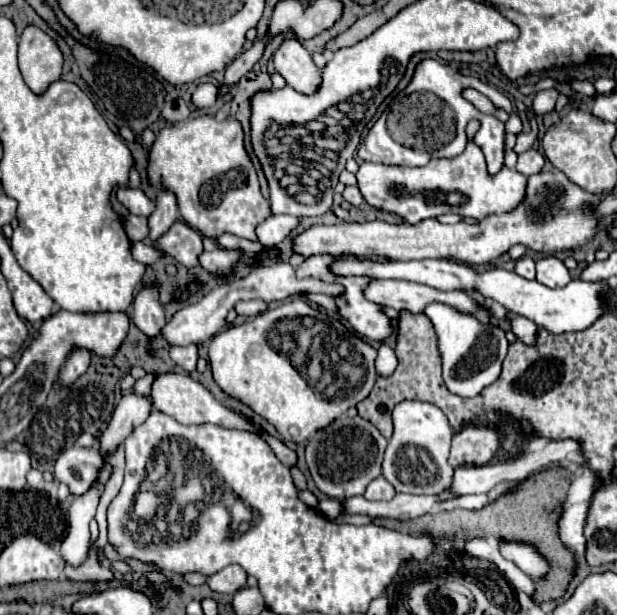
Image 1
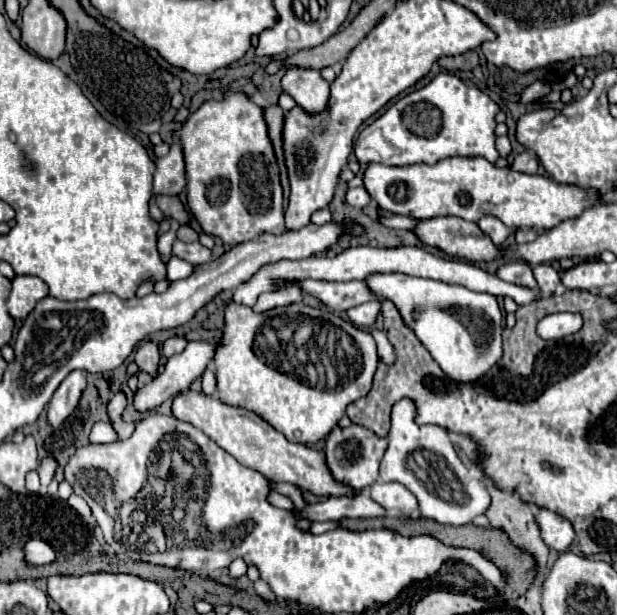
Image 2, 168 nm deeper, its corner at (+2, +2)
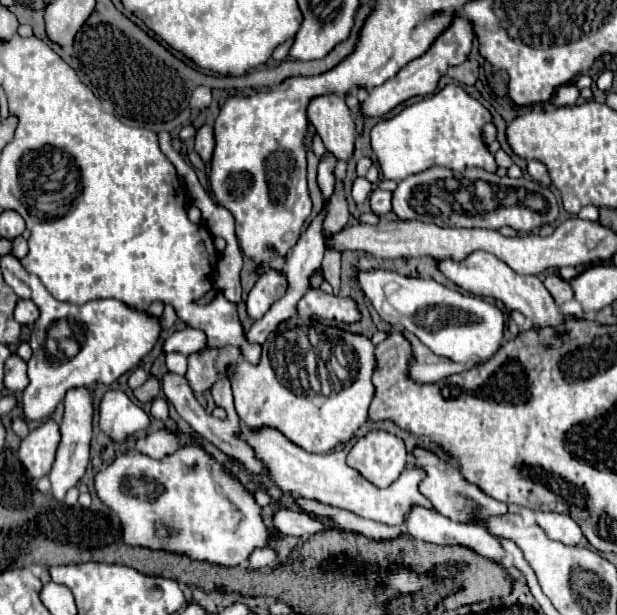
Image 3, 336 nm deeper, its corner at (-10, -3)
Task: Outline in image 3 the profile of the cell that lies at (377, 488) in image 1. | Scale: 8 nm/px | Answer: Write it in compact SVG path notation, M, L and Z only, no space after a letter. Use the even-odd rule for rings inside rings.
M412 505L408 509L408 513L404 517L404 531L408 535L412 535L412 537L416 537L420 541L428 541L428 543L438 543L438 545L464 545L464 547L476 549L476 553L480 553L482 557L494 559L498 563L502 563L502 559L504 559L504 551L502 551L500 543L490 533L486 533L482 527L450 521L448 517L440 515L438 511L428 509L428 507L422 507L422 505Z

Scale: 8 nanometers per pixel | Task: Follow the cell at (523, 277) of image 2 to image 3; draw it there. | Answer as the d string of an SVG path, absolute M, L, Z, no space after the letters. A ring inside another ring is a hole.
M474 251L464 261L458 261L458 263L456 261L440 261L440 269L450 281L460 285L462 289L466 289L474 295L482 295L482 297L490 295L494 299L500 299L508 309L516 309L516 311L524 313L526 317L532 319L534 327L560 325L568 319L568 315L558 311L552 295L548 293L548 289L536 275L520 275L520 273L512 271L506 263L502 263L498 257L494 257L492 253Z

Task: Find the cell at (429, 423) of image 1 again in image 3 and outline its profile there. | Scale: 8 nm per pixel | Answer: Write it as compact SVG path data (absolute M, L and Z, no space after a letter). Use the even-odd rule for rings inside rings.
M416 445L412 451L410 451L410 467L418 467L426 473L426 477L420 481L418 489L420 493L432 503L432 507L442 513L444 517L452 519L452 521L458 521L458 523L472 523L474 517L482 517L482 519L488 519L488 517L500 517L504 515L508 509L506 503L502 501L496 501L492 499L490 495L486 495L478 485L470 483L464 479L464 475L460 473L460 467L456 463L450 463L450 461L444 461L438 453L430 451L430 449L424 449L420 445Z

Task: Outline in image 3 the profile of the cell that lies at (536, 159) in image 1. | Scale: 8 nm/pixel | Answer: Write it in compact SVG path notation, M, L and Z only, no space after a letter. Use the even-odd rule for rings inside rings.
M528 161L528 175L542 185L550 185L550 175L548 175L544 163L540 163L540 161Z

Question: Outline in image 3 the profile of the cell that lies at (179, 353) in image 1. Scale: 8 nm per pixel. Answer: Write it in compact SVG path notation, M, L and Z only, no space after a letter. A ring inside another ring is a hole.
M184 329L184 331L174 331L166 341L164 341L164 353L178 351L182 355L196 353L206 347L206 333L200 329Z

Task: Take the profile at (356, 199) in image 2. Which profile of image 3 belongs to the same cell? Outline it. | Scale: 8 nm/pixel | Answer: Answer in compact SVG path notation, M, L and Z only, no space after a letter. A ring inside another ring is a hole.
M374 189L370 193L370 207L376 215L384 215L388 213L392 207L390 207L390 199L392 199L392 193L390 191L382 191L382 189Z

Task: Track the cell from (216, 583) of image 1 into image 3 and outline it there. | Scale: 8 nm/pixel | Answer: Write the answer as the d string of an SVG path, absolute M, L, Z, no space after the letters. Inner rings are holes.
M264 547L264 549L256 549L250 559L248 559L248 567L254 571L262 571L266 567L272 567L276 561L276 553L272 551L272 547Z

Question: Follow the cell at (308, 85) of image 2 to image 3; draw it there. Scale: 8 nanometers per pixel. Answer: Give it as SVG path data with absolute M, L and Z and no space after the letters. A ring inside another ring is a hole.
M338 93L318 95L308 103L308 121L322 137L326 149L340 161L348 161L354 151L354 117Z

